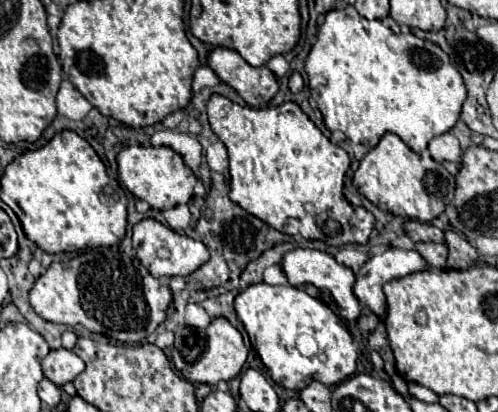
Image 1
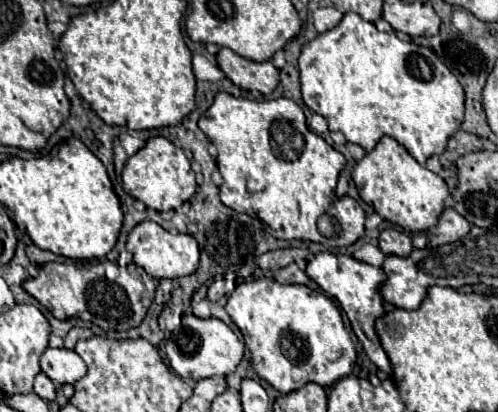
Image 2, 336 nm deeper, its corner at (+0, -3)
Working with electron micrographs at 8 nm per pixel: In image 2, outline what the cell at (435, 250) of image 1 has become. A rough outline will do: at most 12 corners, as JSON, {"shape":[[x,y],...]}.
{"shape":[[454,208],[428,232],[430,246],[452,244],[470,232]]}

